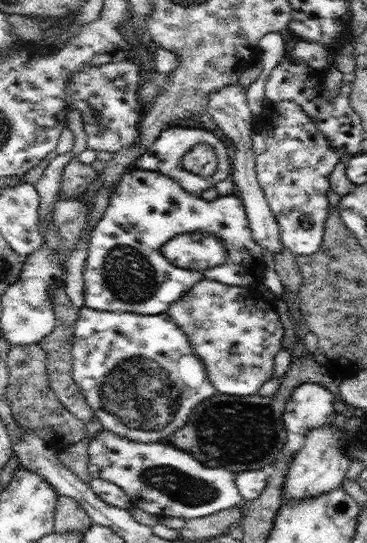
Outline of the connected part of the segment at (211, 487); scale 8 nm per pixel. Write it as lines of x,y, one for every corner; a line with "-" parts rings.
104,429
92,437
87,452
91,478
117,484
130,497
132,507
159,518
205,517
236,507
243,498
235,483
236,474
227,469
208,468
169,441
141,443

